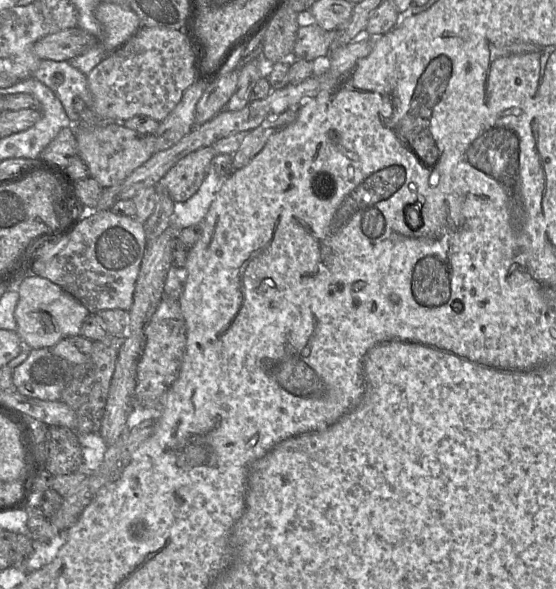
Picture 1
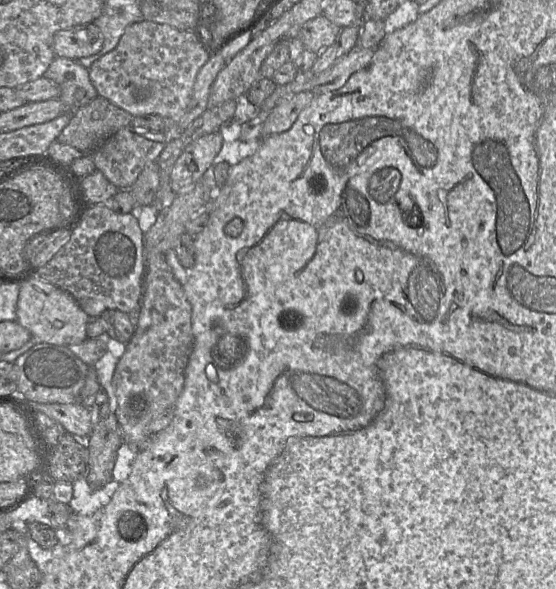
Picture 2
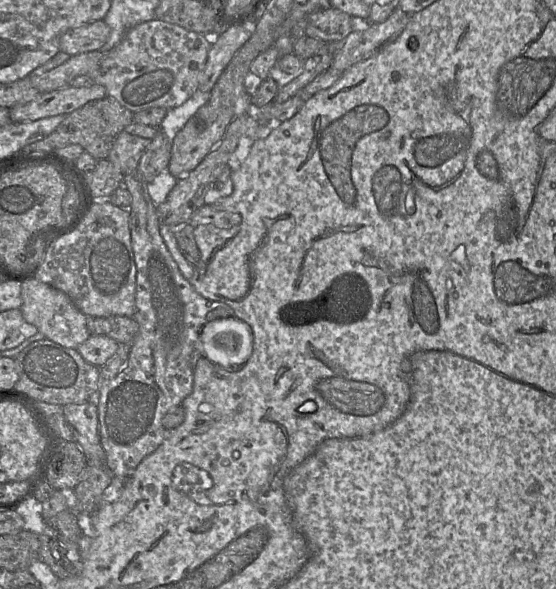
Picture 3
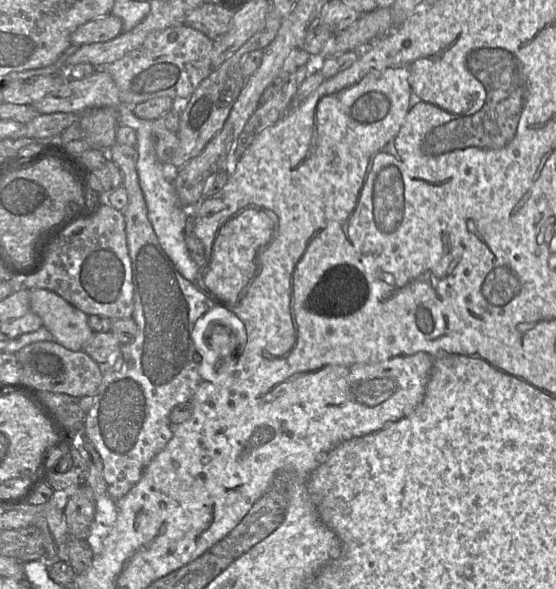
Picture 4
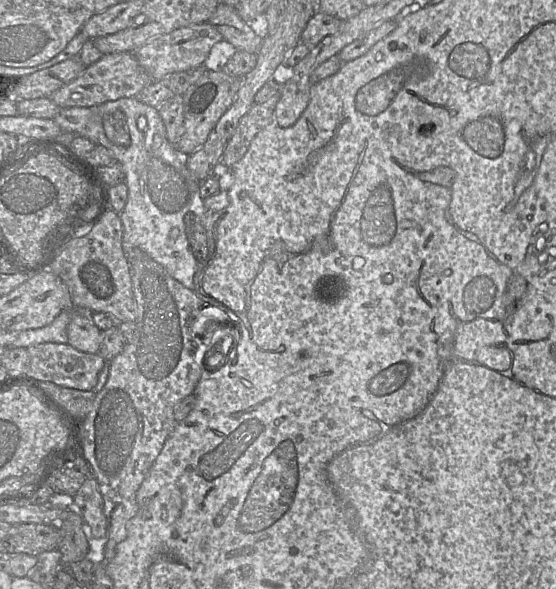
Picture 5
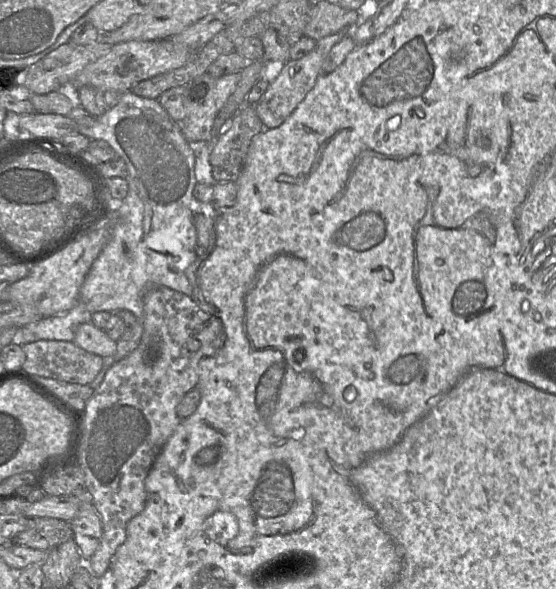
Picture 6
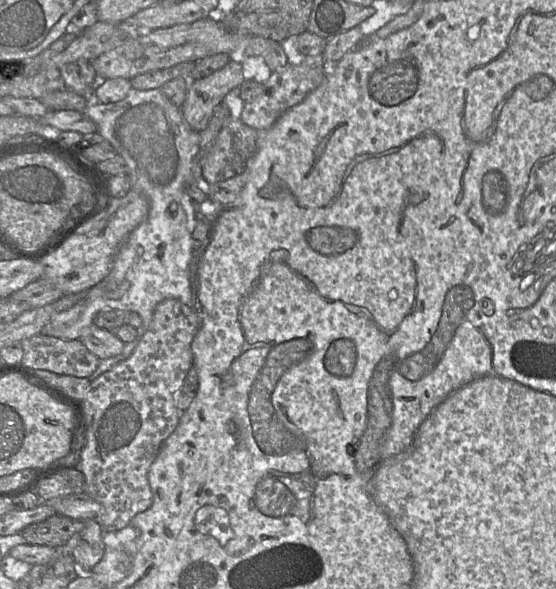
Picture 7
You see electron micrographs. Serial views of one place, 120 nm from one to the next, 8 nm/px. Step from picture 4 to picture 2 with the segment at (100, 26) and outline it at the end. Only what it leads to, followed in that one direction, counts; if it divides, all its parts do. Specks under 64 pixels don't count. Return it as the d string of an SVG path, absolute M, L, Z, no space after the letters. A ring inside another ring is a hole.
M94 23L79 24L55 33L53 50L58 57L79 60L98 53L104 37Z

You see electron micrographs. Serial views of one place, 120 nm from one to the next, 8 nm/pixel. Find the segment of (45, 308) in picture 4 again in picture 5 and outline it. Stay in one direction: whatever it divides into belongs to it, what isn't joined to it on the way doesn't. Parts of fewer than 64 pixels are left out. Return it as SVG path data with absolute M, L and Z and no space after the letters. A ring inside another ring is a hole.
M72 310L72 318L67 328L68 344L79 351L98 354L100 329L92 322L90 314L82 310Z

